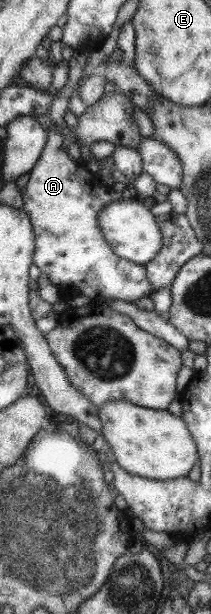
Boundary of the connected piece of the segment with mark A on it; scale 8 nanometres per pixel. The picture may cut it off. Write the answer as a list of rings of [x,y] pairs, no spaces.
[[[86,47],[73,51],[68,64],[67,81],[53,98],[47,116],[51,128],[46,131],[46,142],[36,164],[28,172],[28,181],[21,190],[24,211],[32,225],[35,247],[32,253],[32,265],[40,274],[56,286],[61,299],[83,296],[88,298],[106,298],[134,302],[138,298],[148,297],[154,290],[145,276],[143,266],[128,263],[116,256],[104,242],[97,227],[97,214],[109,202],[126,197],[129,193],[120,193],[112,189],[108,182],[101,182],[95,172],[90,172],[89,163],[80,163],[70,158],[66,149],[61,149],[62,119],[67,111],[68,97],[74,93],[82,78],[83,68],[90,54]]]

